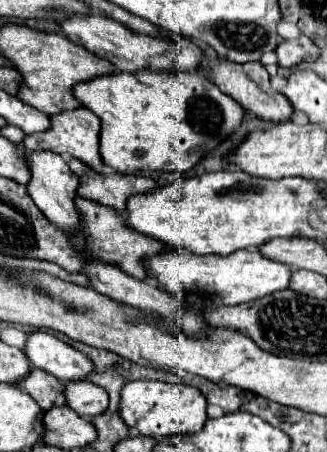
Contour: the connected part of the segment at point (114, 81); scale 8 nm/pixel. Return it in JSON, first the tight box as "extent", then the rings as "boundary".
{"extent":[73,69,243,173],"boundary":[[[141,69],[135,73],[111,73],[99,75],[89,81],[73,85],[77,101],[91,109],[101,119],[99,133],[99,153],[103,163],[113,167],[119,173],[131,171],[187,171],[191,169],[209,149],[219,145],[227,135],[231,135],[241,119],[243,107],[233,101],[229,95],[221,93],[219,87],[199,71],[173,73],[173,71],[155,71]]]}

